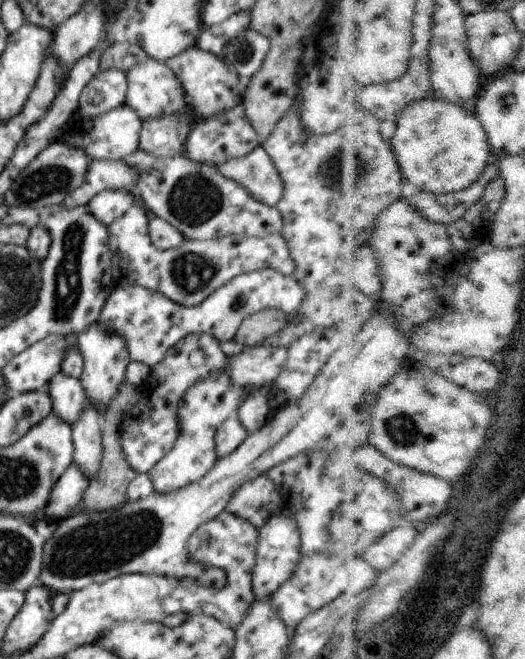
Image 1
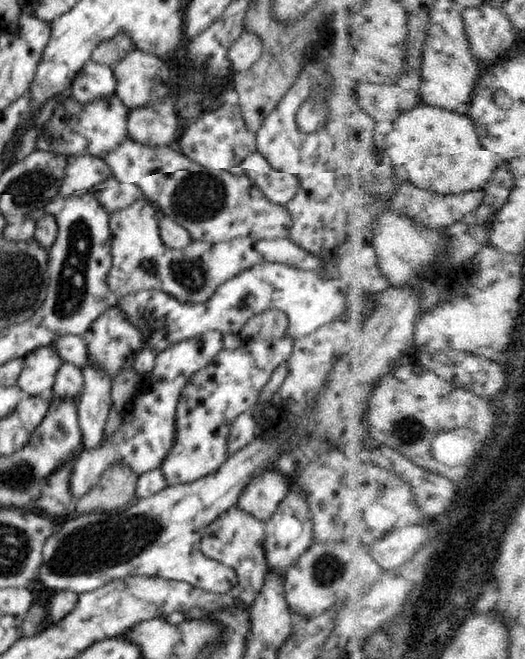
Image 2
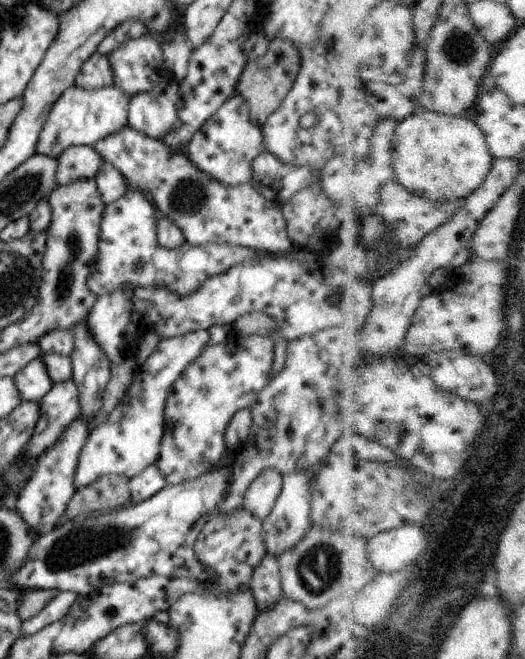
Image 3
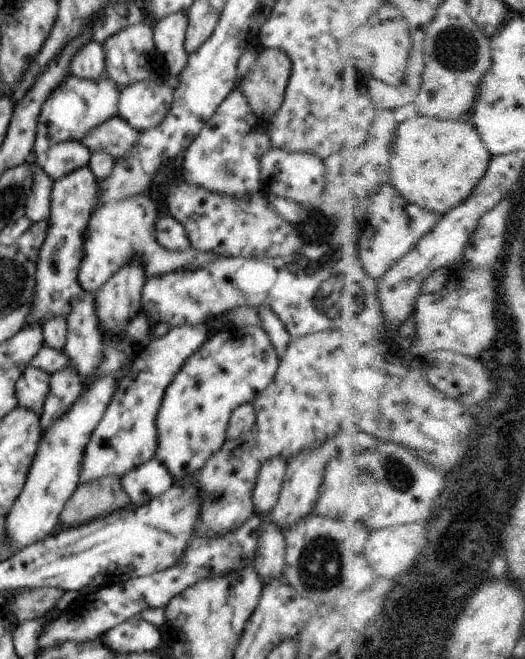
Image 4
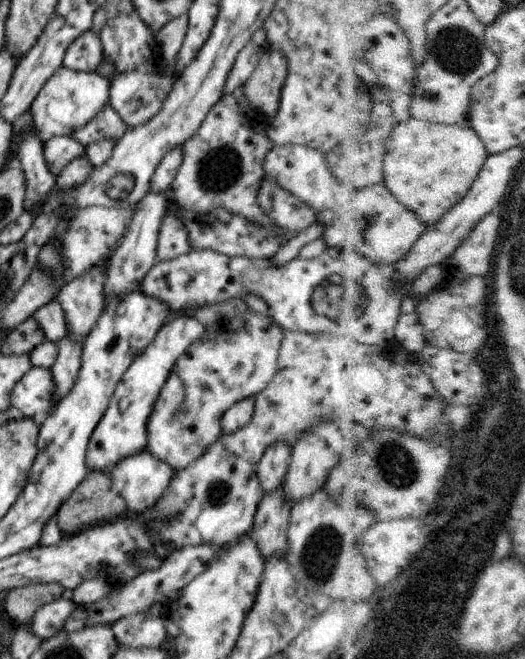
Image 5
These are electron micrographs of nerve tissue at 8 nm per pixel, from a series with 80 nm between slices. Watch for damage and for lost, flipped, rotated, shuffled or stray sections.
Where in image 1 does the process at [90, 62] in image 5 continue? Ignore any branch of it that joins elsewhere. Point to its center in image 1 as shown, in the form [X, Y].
[107, 92]

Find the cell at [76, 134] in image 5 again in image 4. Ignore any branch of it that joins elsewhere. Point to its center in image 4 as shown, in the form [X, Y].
[116, 137]

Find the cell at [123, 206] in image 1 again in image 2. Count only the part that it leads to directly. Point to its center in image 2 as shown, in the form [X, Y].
[116, 197]

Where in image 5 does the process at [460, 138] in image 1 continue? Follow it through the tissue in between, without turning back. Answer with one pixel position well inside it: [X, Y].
[431, 168]

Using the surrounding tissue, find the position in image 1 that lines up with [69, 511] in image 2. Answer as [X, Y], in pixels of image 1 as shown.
[63, 512]

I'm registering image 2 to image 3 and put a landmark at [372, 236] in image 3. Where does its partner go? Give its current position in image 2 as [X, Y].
[378, 235]

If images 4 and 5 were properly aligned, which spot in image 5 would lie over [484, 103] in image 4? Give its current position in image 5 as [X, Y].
[484, 103]

